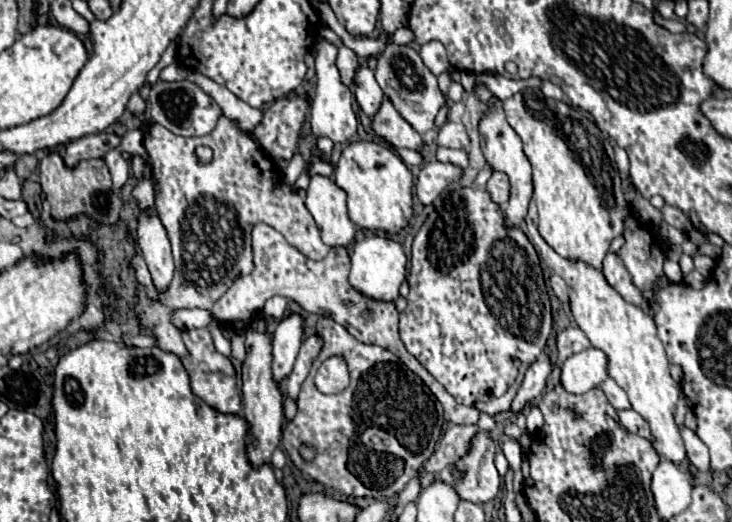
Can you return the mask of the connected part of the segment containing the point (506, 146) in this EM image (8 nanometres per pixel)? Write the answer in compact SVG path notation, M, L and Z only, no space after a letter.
M496 98L490 104L490 112L482 118L480 140L482 140L482 152L488 160L488 164L498 172L506 172L506 176L510 180L510 200L504 208L504 226L520 228L524 224L524 218L528 212L528 202L532 198L532 170L530 170L530 162L526 160L526 156L522 152L522 142L518 140L518 136L510 128L510 124L506 124L502 102Z

